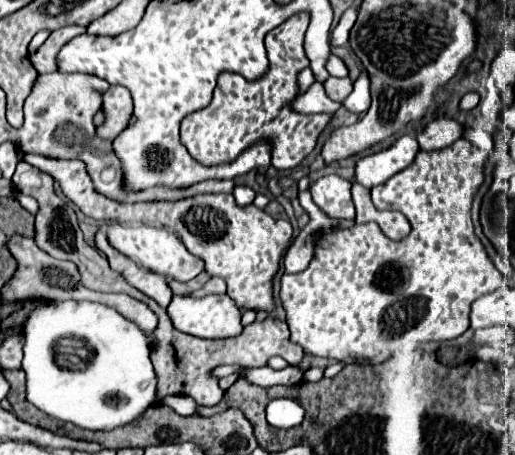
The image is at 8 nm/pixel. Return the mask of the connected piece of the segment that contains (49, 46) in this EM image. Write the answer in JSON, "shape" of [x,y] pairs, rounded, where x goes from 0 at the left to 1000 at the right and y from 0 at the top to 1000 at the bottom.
{"shape":[[[120,59],[101,68],[101,77],[82,95],[82,103],[58,121],[58,134],[74,152],[74,160],[101,160],[109,156],[109,112],[117,112],[120,99],[128,99],[136,86],[167,73],[167,59]]]}

